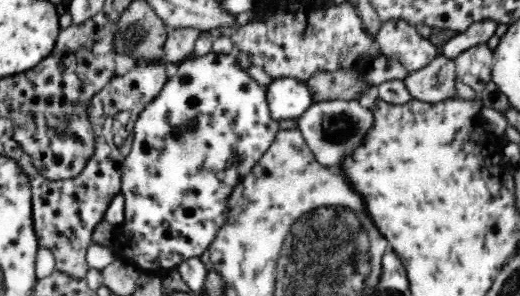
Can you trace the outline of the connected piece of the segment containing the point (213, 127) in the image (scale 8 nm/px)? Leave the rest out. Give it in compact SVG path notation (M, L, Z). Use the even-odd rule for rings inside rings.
M208 52L204 56L188 58L188 60L178 64L177 67L178 72L164 84L158 97L152 101L150 106L146 105L142 114L138 116L136 126L134 126L136 136L134 136L132 152L126 158L124 174L122 174L121 196L126 198L126 202L124 202L124 222L117 228L115 234L115 237L120 241L120 252L117 257L127 265L145 273L153 273L161 268L174 269L181 262L192 257L199 257L208 250L210 243L217 236L217 230L226 224L226 219L229 216L228 201L230 194L233 194L234 188L242 182L242 178L253 169L260 157L270 148L276 133L280 131L279 122L271 119L268 101L266 101L266 88L259 86L254 78L249 78L243 58L237 53L220 55Z

